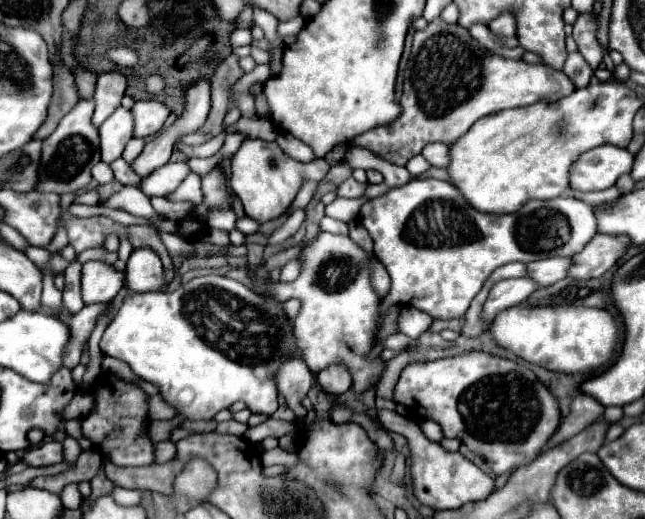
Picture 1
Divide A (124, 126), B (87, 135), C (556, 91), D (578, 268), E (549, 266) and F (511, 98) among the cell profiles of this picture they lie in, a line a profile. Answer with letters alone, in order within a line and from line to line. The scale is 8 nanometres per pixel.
A
B
C F
D
E

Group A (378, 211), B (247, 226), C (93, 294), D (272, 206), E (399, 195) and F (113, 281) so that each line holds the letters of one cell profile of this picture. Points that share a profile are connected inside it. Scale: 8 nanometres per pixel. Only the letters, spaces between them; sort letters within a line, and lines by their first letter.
A E
B
C F
D

